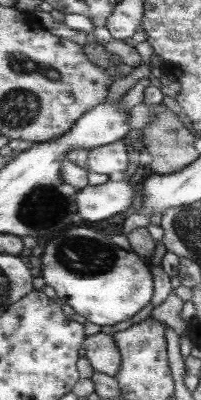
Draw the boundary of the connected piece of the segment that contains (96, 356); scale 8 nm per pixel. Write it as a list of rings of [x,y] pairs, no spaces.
[[[100,331],[90,335],[86,341],[86,357],[91,361],[95,371],[115,377],[123,365],[122,351],[113,333]]]

